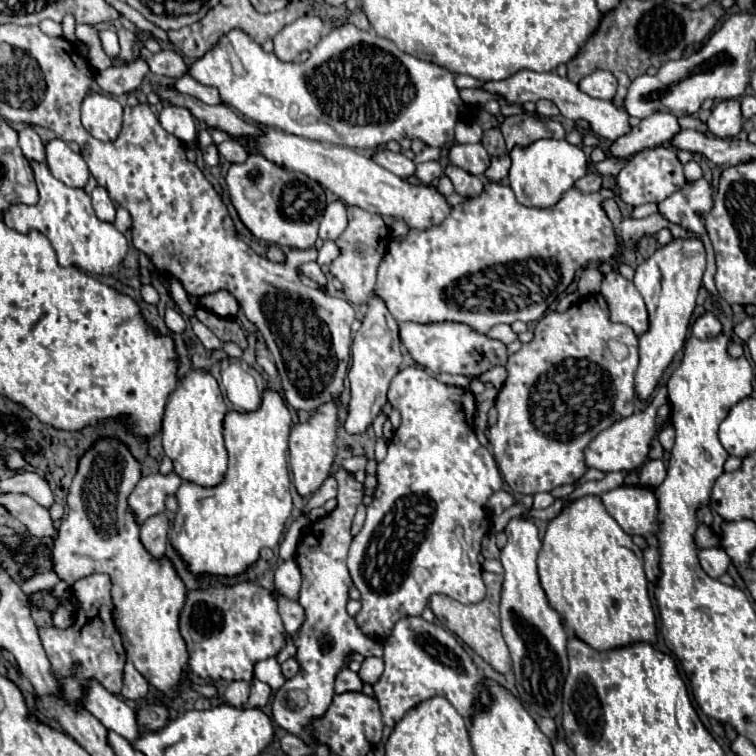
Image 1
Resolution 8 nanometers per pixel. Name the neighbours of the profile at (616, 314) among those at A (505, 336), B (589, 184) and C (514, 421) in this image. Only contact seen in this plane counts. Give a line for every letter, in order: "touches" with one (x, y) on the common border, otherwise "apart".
A: apart
B: apart
C: touches (612, 320)

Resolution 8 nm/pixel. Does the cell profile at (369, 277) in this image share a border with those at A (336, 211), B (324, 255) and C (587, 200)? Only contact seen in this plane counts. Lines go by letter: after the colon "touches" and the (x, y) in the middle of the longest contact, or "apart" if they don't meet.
A: touches (346, 224)
B: touches (338, 254)
C: touches (379, 265)

